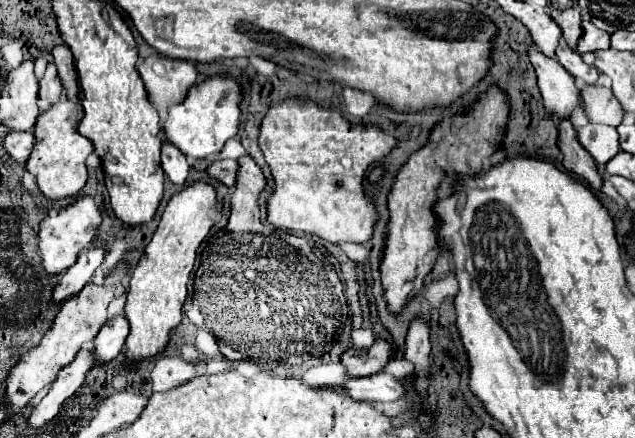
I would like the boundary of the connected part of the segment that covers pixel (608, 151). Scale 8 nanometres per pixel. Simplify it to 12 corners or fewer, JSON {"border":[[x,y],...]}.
{"border":[[587,123],[577,137],[597,163],[619,153],[615,127]]}

